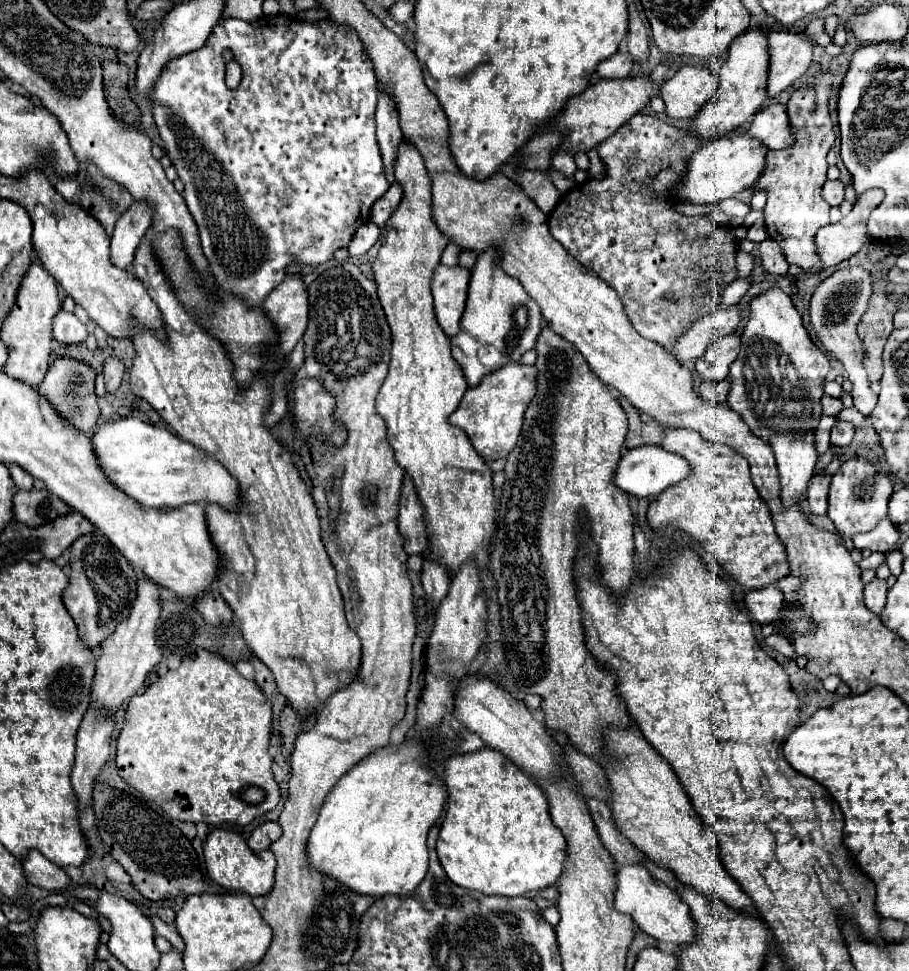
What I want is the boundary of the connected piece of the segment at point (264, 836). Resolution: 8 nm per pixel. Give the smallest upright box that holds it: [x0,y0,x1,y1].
[248,821,282,851]

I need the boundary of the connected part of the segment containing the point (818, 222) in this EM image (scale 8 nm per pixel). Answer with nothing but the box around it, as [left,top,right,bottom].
[756,71,836,275]

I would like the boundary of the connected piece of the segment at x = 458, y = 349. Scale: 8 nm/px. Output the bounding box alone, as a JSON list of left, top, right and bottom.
[450,247,542,387]

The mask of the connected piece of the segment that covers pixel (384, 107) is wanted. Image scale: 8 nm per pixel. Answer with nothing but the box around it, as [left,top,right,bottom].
[376,91,402,185]

